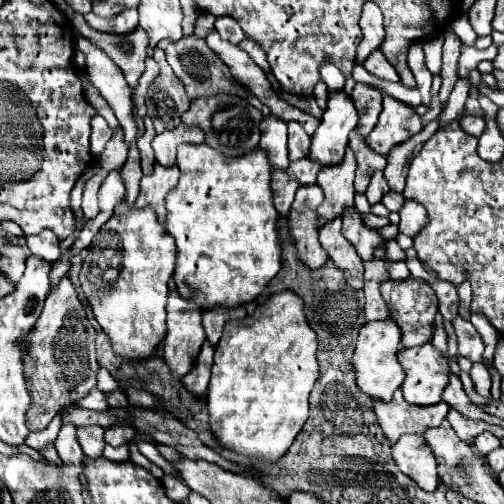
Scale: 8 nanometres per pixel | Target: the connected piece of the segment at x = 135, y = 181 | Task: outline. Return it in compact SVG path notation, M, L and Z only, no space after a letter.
M133 142L131 148L129 148L127 162L125 162L123 168L121 168L121 176L123 176L123 182L125 182L125 186L127 186L125 198L127 198L129 206L133 206L133 204L135 204L135 198L137 198L137 194L139 194L139 180L141 180L141 176L143 176L143 174L141 174L141 166L139 166L139 150L137 150L135 142Z

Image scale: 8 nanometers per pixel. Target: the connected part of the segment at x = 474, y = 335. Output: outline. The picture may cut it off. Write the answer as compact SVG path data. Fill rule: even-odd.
M455 318L453 326L457 332L457 340L459 340L459 354L469 358L472 363L483 362L482 354L485 346L479 332L473 328L473 324L461 318Z

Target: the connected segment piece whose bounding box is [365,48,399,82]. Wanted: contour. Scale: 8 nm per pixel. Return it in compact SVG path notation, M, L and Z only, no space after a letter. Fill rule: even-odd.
M377 48L377 50L373 50L371 54L369 54L369 58L365 60L365 68L369 70L369 72L373 72L375 76L379 76L379 78L385 78L385 80L397 80L399 78L399 74L397 74L397 70L393 70L393 66L389 64L389 60L381 54L381 48Z

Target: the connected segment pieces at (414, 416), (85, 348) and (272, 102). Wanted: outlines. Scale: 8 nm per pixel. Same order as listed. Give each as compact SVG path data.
M401 390L395 392L391 402L375 402L375 414L381 430L389 438L389 442L395 442L401 434L413 432L423 434L429 428L435 428L443 422L443 418L449 412L447 404L435 404L435 406L415 406L405 402Z
M63 276L57 286L49 292L49 298L45 300L45 308L35 324L35 330L29 334L29 344L31 350L25 354L25 378L27 378L27 386L31 392L31 408L27 412L27 428L33 432L39 432L43 428L47 428L47 424L55 418L55 414L75 402L81 400L83 396L87 396L91 392L91 388L95 388L95 380L97 380L97 356L95 356L95 328L91 326L91 322L87 320L87 302L79 300L77 290L71 282L69 276Z
M211 30L207 34L207 44L209 48L229 66L233 78L241 84L245 84L265 106L271 108L271 114L279 116L281 120L297 120L305 128L307 134L313 134L317 128L317 118L311 118L311 114L305 114L297 110L295 106L289 106L285 100L279 98L279 94L271 88L271 82L267 80L265 72L249 58L245 50L241 50L237 44L221 40L217 30Z

